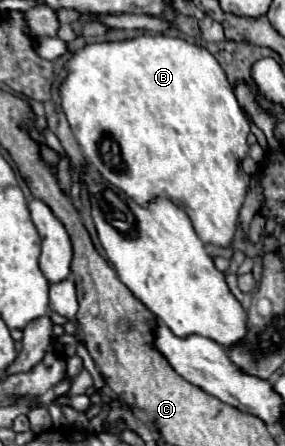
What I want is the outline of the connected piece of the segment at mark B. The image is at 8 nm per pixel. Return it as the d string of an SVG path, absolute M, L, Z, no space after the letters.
M156 34L156 36L136 36L136 38L120 40L120 42L86 44L84 48L76 50L70 56L70 60L64 64L64 68L66 68L66 78L60 86L62 110L64 110L64 114L72 126L72 132L74 132L74 136L86 156L86 162L90 166L94 166L110 184L118 186L122 192L126 192L126 196L130 196L134 202L138 202L142 206L146 206L154 196L162 196L162 198L172 200L176 206L180 206L190 216L194 230L204 244L228 246L234 236L234 230L238 226L238 210L240 210L244 196L248 192L248 186L250 186L250 176L246 176L240 170L240 162L248 154L246 138L250 134L250 124L248 124L246 116L242 114L242 110L236 102L236 96L232 92L232 86L230 86L224 70L220 68L218 60L206 48L198 48L194 44L188 44L182 38Z

